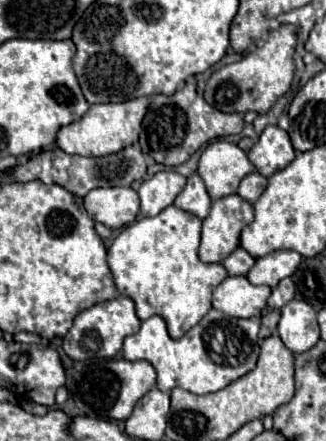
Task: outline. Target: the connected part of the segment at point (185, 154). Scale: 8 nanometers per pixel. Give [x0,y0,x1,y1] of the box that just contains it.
[143,77,243,167]

